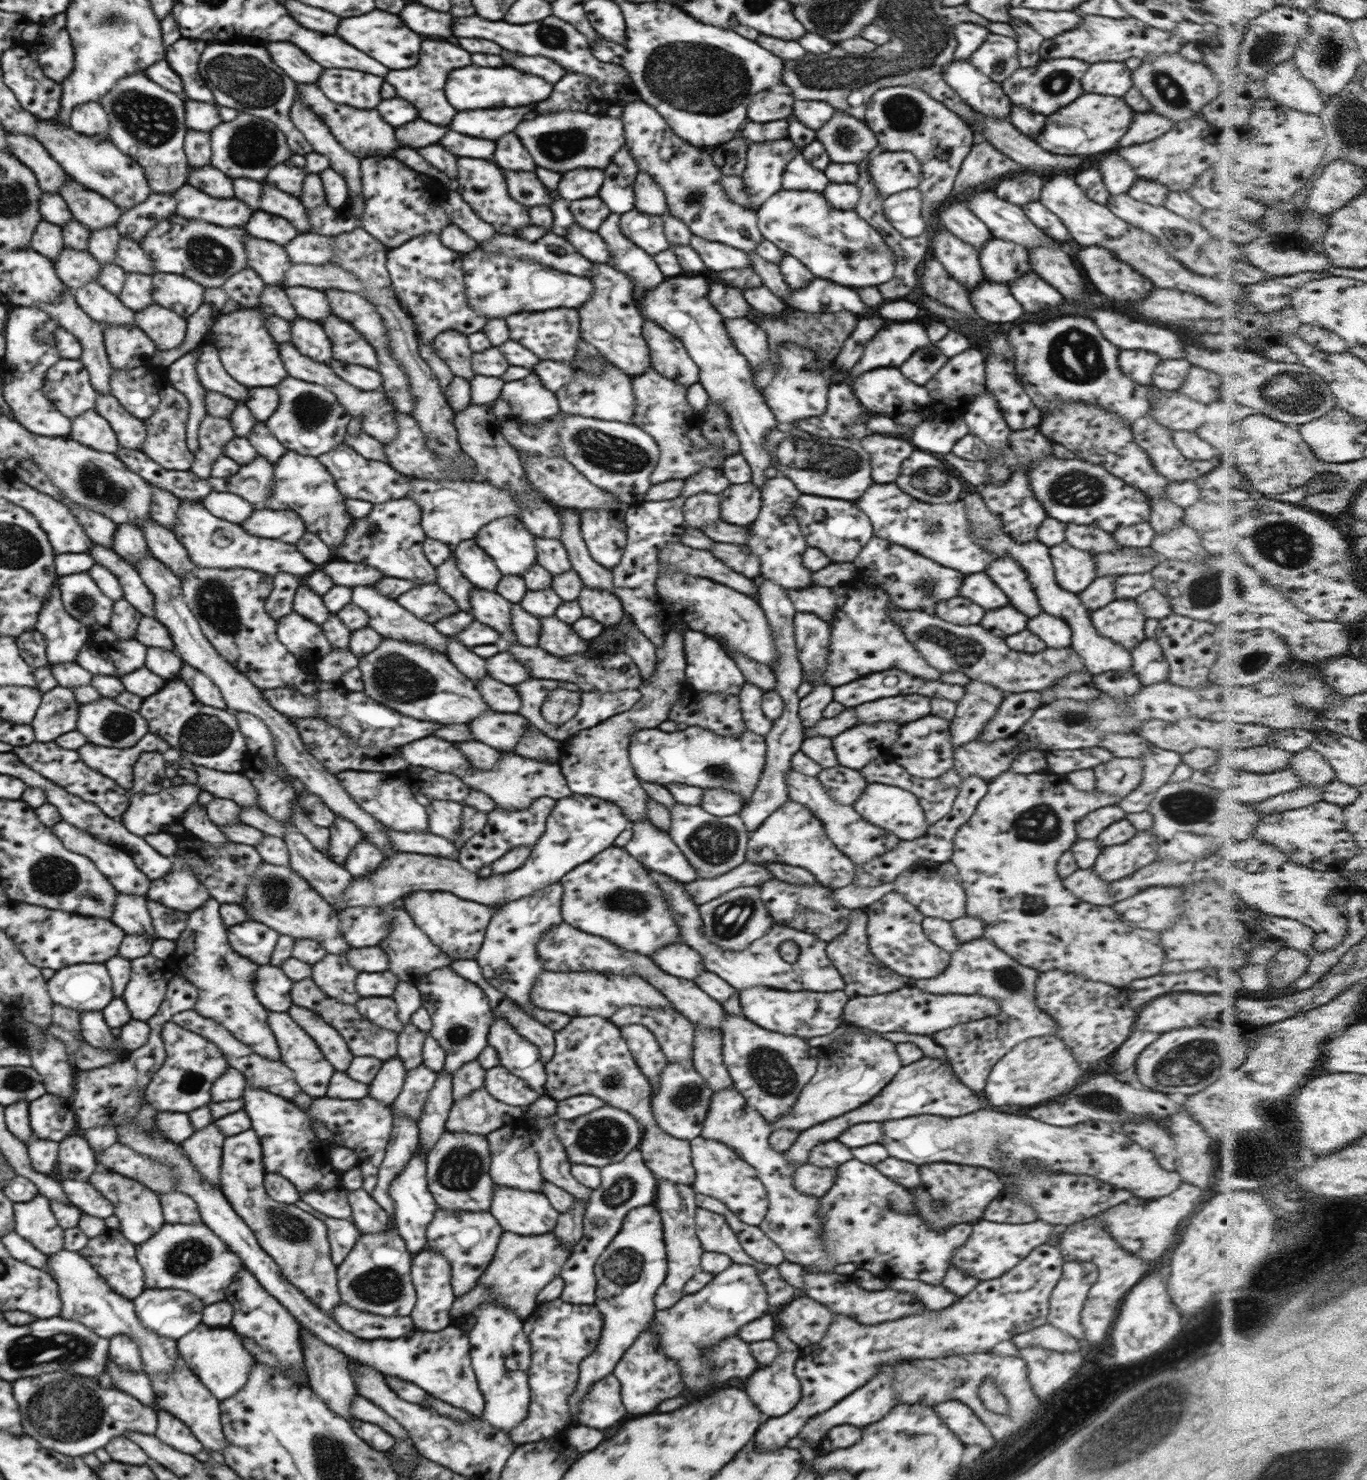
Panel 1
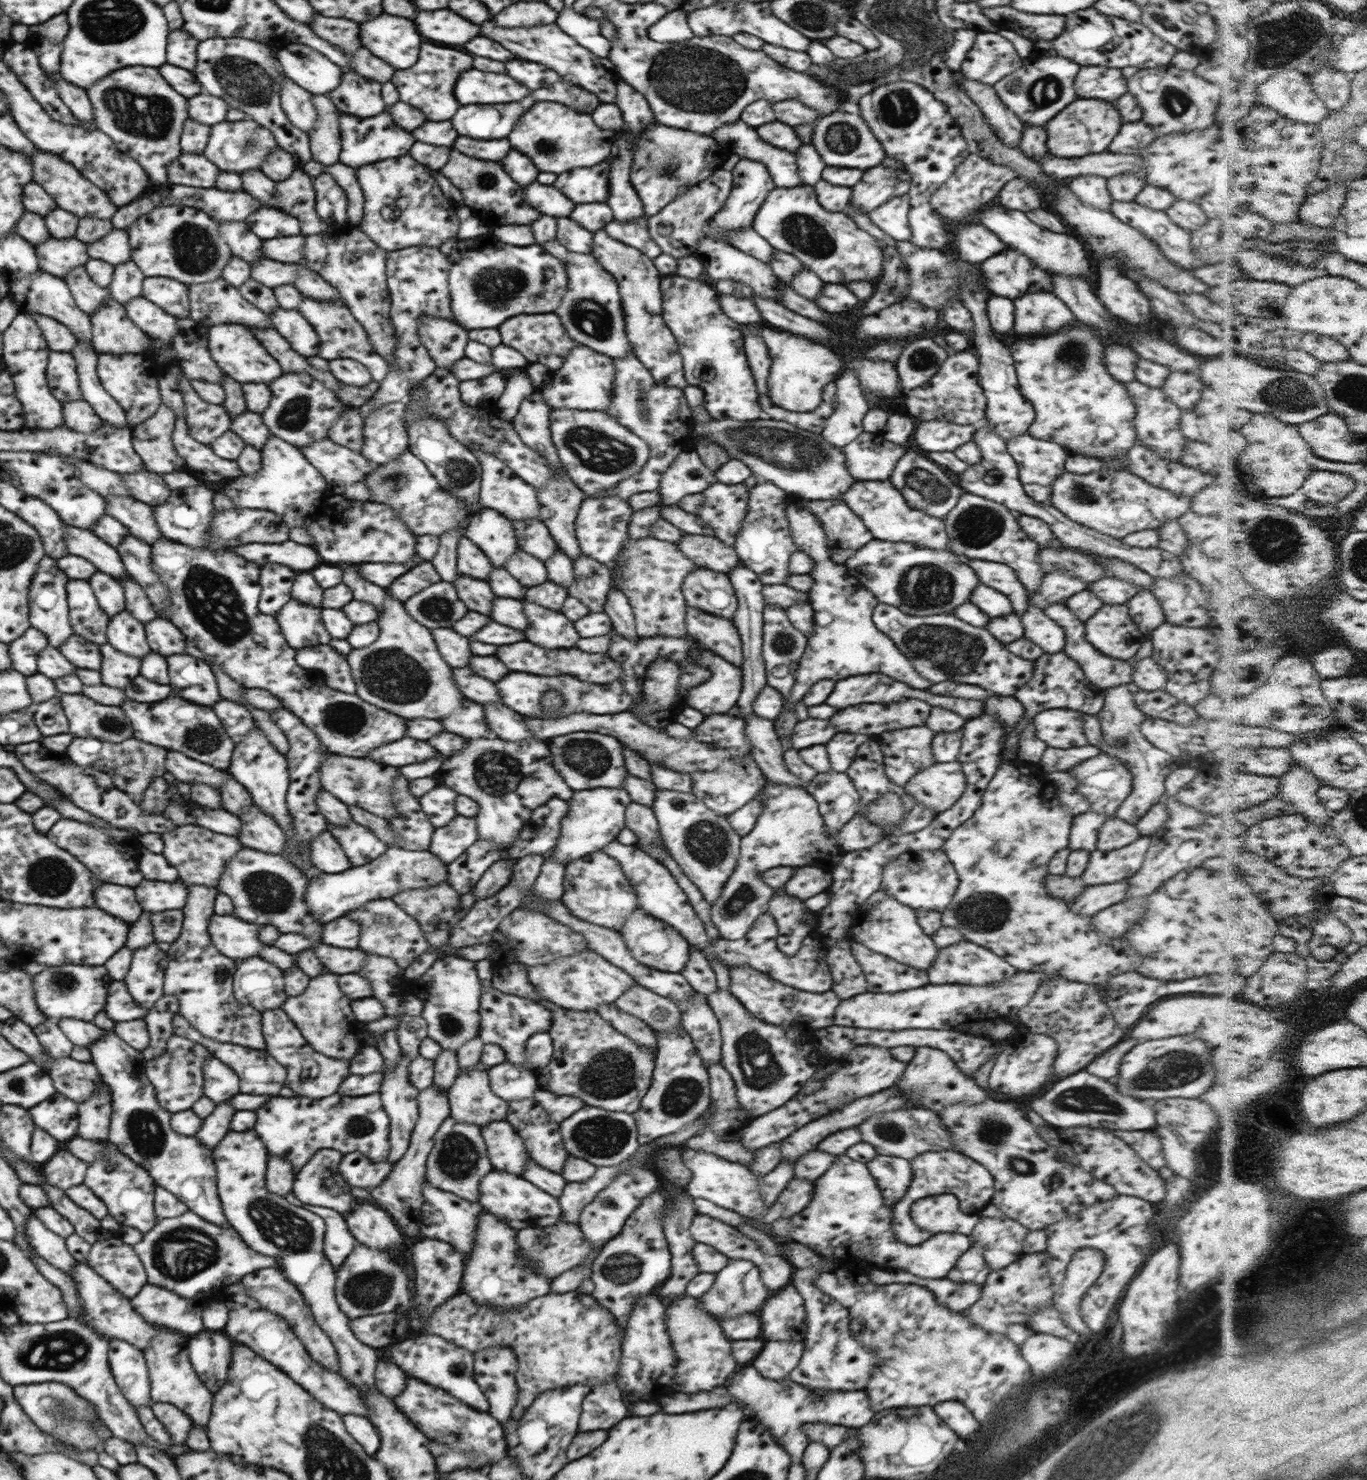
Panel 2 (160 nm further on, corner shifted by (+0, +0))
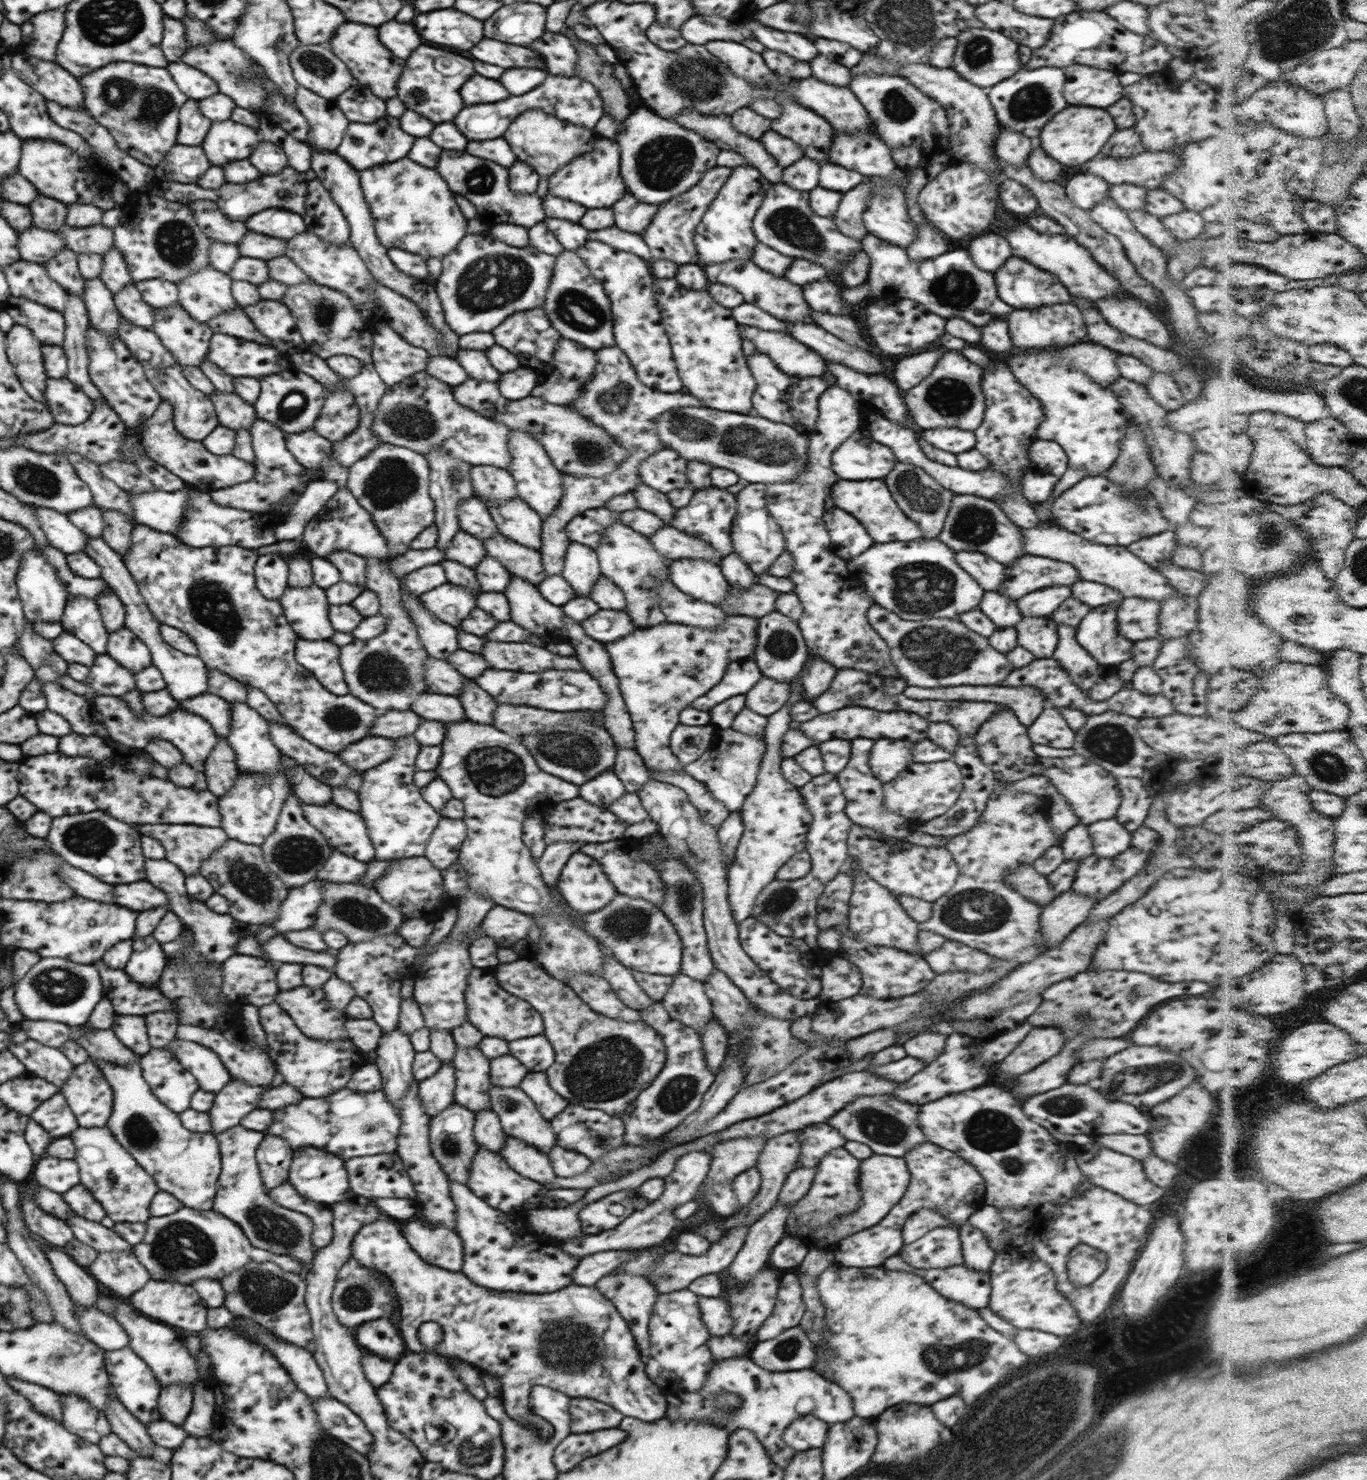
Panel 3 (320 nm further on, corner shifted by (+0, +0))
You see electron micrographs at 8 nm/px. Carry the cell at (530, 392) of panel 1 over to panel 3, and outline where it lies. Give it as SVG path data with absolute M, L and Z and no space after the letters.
M511 430L507 443L511 454L511 461L507 471L514 479L518 496L524 502L527 502L530 508L535 510L544 520L552 514L552 511L559 505L562 498L562 472L551 463L548 453L540 442L534 440L532 432Z

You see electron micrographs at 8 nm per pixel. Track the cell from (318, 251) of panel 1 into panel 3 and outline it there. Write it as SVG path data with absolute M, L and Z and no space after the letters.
M248 231L237 244L241 256L270 260L285 255L287 241Z

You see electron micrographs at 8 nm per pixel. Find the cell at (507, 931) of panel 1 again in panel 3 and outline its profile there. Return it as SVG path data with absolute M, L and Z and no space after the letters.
M555 842L546 845L542 856L536 860L546 885L557 886L562 868L570 855L580 850L581 845L581 842Z

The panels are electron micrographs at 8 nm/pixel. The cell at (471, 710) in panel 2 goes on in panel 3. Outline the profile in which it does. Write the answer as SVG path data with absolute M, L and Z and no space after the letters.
M426 693L418 696L411 706L411 711L421 716L422 719L435 720L442 724L468 719L457 696L439 693Z

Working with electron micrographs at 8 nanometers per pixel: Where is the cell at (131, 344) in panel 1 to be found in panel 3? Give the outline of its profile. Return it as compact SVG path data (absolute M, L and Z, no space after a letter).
M92 278L85 282L83 301L91 326L109 337L119 339L117 330L122 316L115 307L112 292L100 278Z

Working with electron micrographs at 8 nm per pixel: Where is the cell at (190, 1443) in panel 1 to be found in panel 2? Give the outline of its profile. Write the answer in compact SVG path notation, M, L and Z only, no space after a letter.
M169 1402L155 1403L151 1409L156 1418L166 1427L172 1444L184 1444L193 1425L187 1412Z

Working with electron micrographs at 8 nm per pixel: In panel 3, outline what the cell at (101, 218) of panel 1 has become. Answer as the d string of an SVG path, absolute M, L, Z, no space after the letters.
M23 140L18 173L32 183L38 193L54 198L66 206L92 204L103 212L117 207L108 192L107 184L102 180L100 170L80 158L78 154L72 153L68 146L56 141Z

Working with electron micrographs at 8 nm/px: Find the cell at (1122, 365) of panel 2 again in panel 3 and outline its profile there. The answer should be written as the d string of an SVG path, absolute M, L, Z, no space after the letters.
M1083 341L1064 346L1059 360L1085 372L1090 380L1102 386L1109 386L1121 376L1117 367L1119 353L1098 343Z

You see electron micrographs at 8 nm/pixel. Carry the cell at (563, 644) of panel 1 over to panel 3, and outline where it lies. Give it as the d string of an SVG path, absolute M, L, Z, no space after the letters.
M511 575L503 593L509 602L512 622L542 639L544 645L559 641L566 628L563 610L548 602L537 585Z

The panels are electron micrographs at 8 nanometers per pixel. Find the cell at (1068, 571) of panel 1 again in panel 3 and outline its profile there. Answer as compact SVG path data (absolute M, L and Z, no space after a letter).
M1064 584L1050 585L1036 592L1030 592L1016 601L1021 616L1044 617L1052 613L1071 597L1071 588Z

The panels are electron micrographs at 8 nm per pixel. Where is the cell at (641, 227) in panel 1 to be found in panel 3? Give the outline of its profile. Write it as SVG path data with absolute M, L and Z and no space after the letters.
M617 226L589 231L588 241L590 240L601 241L624 252L632 252L646 261L650 261L651 258L649 246L641 235L620 230Z

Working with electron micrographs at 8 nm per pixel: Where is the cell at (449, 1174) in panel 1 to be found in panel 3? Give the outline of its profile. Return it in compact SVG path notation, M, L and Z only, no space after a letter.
M454 1103L450 1108L446 1108L437 1116L432 1117L430 1122L428 1142L430 1142L434 1160L438 1162L438 1166L442 1168L442 1171L450 1181L466 1185L468 1178L470 1178L472 1160L474 1160L474 1155L480 1148L478 1143L476 1143L473 1132L475 1118L475 1112L470 1112L468 1108Z

